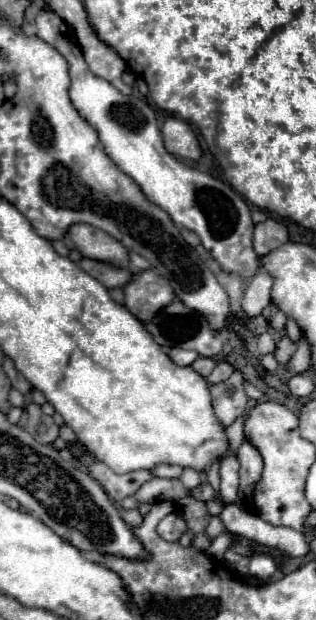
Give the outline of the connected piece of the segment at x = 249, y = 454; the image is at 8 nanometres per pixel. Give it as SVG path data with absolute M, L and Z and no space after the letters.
M244 439L244 443L238 449L238 459L240 459L240 485L238 485L238 505L242 507L242 499L252 499L256 485L262 475L262 455L258 449Z

